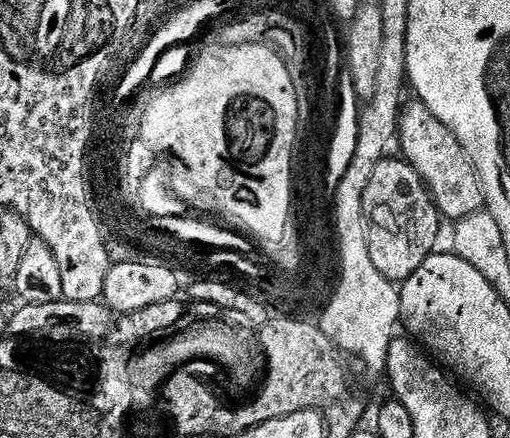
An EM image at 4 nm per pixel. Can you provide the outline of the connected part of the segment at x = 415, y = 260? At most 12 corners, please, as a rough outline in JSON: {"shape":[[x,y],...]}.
{"shape":[[404,158],[365,194],[371,261],[401,285],[438,250],[443,216]]}

